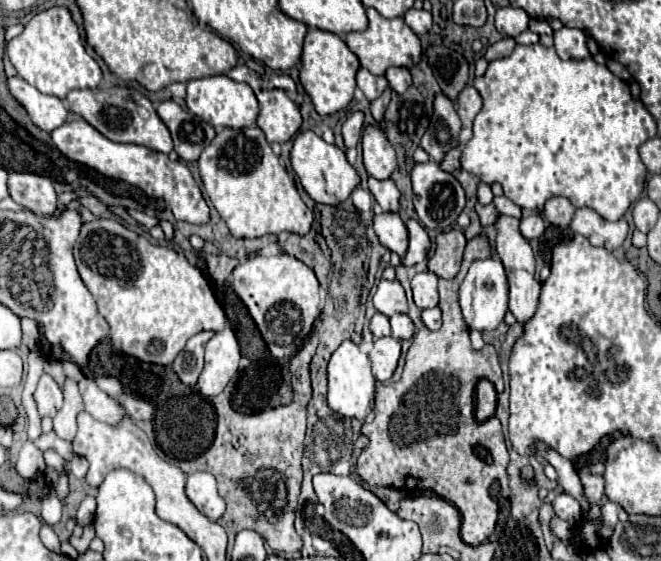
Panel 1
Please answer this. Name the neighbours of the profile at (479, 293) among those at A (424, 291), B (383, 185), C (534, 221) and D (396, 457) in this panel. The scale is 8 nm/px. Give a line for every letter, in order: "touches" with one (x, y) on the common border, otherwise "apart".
A: apart
B: apart
C: apart
D: touches (459, 287)

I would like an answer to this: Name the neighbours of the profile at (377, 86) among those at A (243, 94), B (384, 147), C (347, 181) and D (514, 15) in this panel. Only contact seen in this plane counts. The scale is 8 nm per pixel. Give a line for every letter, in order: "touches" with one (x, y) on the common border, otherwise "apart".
A: apart
B: apart
C: apart
D: apart

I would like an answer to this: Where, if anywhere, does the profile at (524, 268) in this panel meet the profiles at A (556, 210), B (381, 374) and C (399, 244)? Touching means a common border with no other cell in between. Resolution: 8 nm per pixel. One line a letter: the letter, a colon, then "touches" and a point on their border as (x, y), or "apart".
A: apart
B: apart
C: apart

